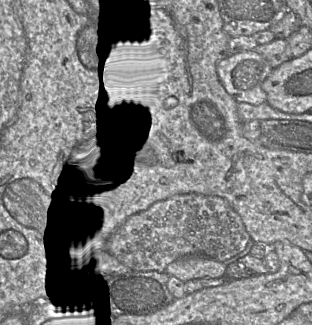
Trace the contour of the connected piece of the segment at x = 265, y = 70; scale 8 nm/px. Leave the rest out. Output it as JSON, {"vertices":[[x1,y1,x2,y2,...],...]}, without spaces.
{"vertices":[[255,50,229,55,217,63,216,69,224,89,237,102,252,105,266,102,262,83,273,68]]}

